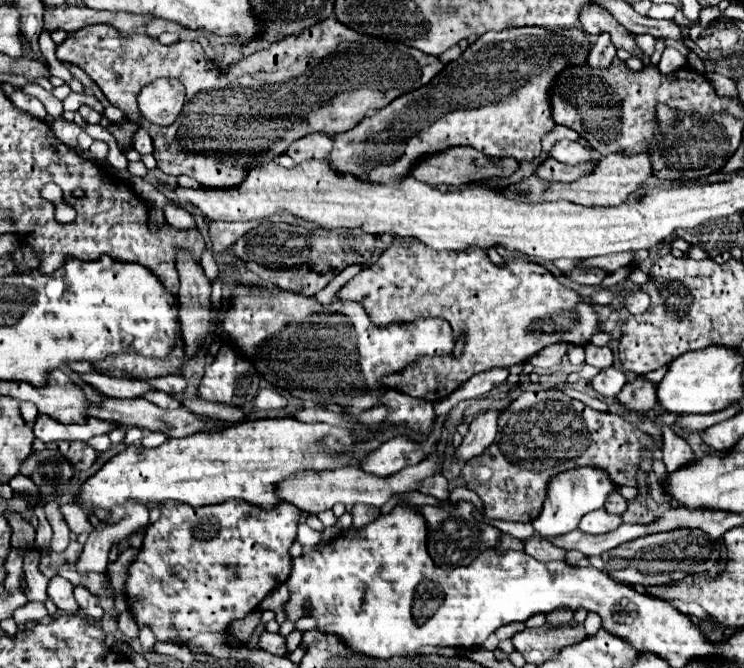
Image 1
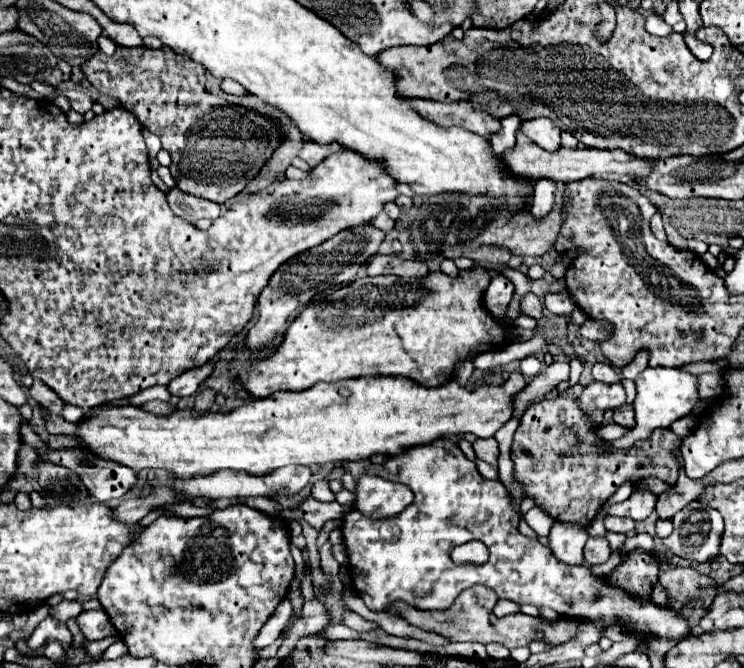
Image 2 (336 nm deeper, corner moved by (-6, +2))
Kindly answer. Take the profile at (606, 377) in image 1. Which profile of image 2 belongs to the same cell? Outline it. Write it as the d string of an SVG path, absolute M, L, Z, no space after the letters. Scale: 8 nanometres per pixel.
M593 381L583 389L579 397L579 409L585 411L585 415L591 417L595 425L601 425L603 413L607 409L617 409L623 403L625 403L625 389L621 383L607 385L607 383Z

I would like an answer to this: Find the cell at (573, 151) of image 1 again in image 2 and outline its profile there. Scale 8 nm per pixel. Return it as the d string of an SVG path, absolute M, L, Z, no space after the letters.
M549 117L529 119L521 123L521 133L525 133L529 139L533 139L537 145L541 145L547 151L555 151L561 145L561 131Z

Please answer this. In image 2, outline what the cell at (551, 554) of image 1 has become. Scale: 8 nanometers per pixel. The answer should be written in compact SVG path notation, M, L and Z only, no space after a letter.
M589 537L585 545L585 563L587 565L599 565L605 563L611 555L609 541L605 537Z

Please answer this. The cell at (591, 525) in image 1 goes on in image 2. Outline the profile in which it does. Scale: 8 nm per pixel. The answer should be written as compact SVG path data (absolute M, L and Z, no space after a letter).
M639 489L639 491L633 491L633 495L627 501L609 505L607 515L631 517L631 519L639 521L639 519L645 519L651 515L651 511L655 509L655 503L657 503L657 495L653 495L647 489Z

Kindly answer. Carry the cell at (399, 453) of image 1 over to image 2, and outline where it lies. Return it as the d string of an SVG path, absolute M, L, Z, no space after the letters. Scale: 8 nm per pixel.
M363 475L355 489L355 509L373 521L395 517L411 503L413 493L407 485L383 477Z

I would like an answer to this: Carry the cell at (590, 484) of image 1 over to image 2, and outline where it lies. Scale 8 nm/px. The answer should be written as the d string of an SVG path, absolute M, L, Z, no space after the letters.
M555 521L549 533L549 549L553 555L567 565L581 565L583 563L583 547L589 539L587 529L579 529L575 525L563 525Z

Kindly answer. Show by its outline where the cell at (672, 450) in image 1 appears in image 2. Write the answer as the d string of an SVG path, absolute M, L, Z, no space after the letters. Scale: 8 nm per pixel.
M689 503L673 517L673 533L663 541L671 555L707 563L719 557L723 517L715 509Z

